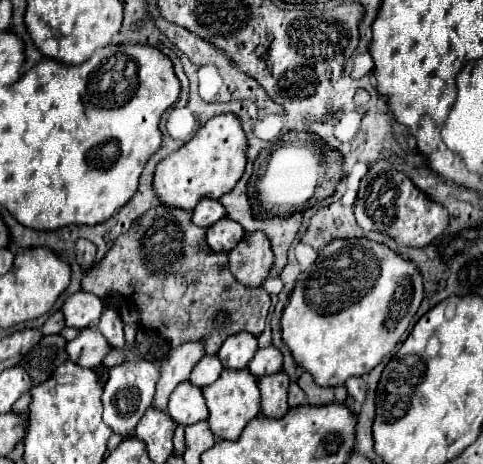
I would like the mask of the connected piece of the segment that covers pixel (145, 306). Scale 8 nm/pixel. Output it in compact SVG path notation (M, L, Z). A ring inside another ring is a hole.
M158 204L144 212L140 218L136 218L128 232L124 232L120 238L116 238L110 252L104 256L104 262L100 260L94 264L82 278L82 290L86 292L106 292L106 288L132 288L130 300L140 308L142 312L142 326L150 328L164 338L170 340L170 344L178 346L180 342L190 342L194 338L208 338L208 354L216 354L222 342L236 332L252 332L260 334L264 330L264 322L270 308L270 296L268 292L258 288L248 288L240 284L230 268L228 268L228 254L224 252L212 252L206 244L206 228L200 228L192 222L192 212L182 208L172 208ZM226 310L230 314L230 322L224 330L216 332L216 336L208 334L208 322L216 316L216 312Z

